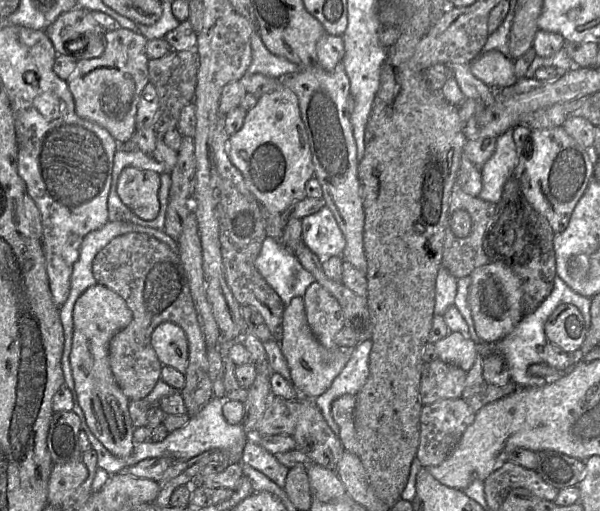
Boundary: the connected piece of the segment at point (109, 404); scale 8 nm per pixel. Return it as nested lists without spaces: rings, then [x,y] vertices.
[[[95,284],[88,287],[75,301],[72,311],[73,336],[69,361],[74,390],[90,432],[114,456],[129,457],[135,442],[128,405],[130,400],[116,383],[109,365],[109,342],[132,320],[132,312],[117,293]]]

